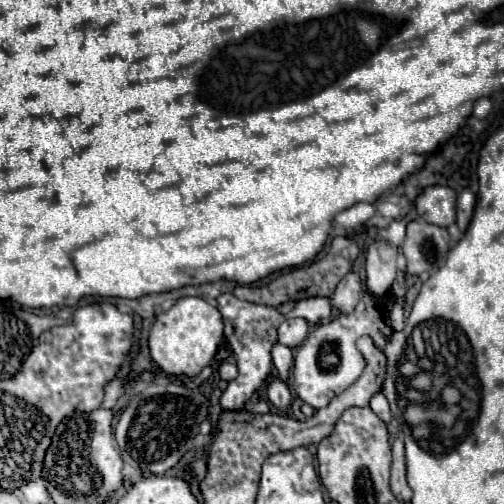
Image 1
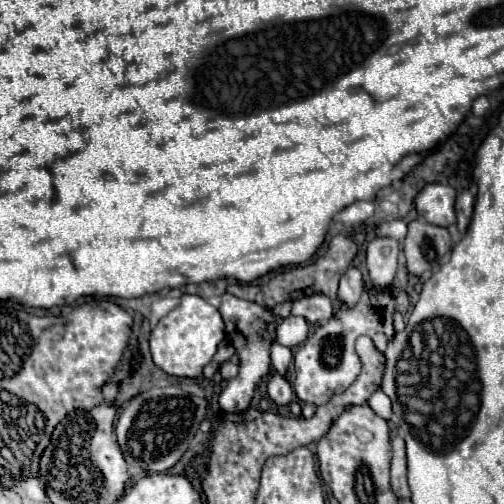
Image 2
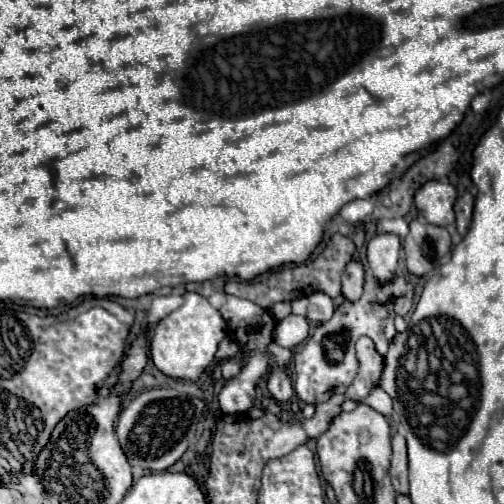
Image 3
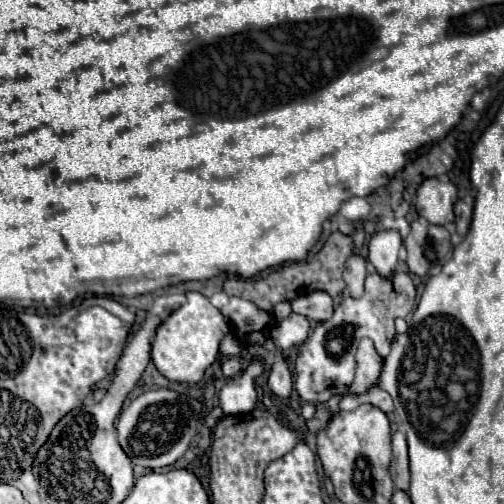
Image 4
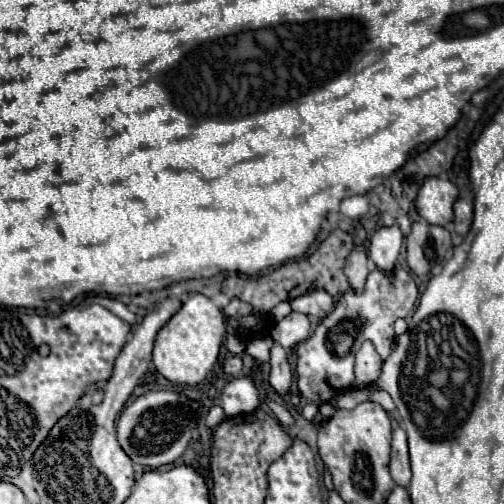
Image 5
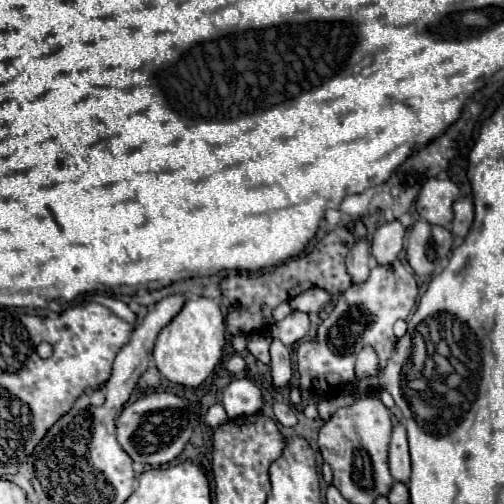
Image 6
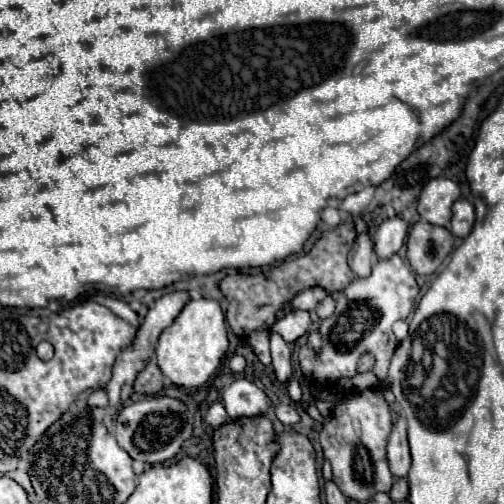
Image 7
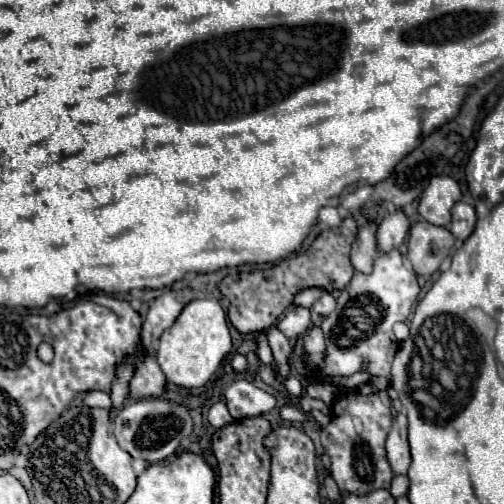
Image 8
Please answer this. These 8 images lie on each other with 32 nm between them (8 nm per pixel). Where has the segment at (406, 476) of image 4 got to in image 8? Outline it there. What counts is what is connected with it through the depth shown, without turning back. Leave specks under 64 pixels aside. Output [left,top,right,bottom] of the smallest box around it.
[386,414,410,474]

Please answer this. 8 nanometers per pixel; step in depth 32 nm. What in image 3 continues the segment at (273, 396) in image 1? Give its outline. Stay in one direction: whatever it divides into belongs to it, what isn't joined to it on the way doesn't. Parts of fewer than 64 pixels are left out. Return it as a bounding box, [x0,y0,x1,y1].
[268,366,294,402]

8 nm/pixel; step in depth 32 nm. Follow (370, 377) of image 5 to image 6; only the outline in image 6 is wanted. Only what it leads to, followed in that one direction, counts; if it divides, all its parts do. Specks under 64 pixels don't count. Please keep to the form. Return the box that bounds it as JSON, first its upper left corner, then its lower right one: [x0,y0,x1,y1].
[356,348,378,378]

